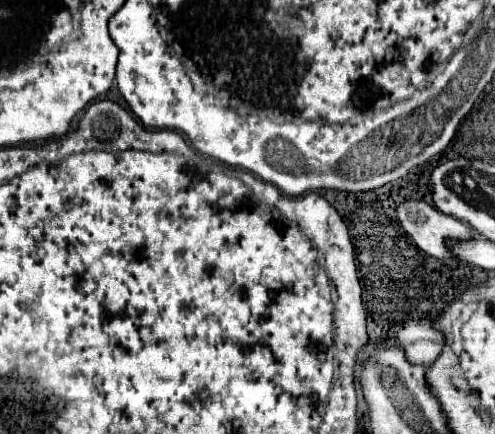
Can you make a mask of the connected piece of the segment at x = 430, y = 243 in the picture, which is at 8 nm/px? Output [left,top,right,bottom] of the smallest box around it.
[395,200,477,258]

